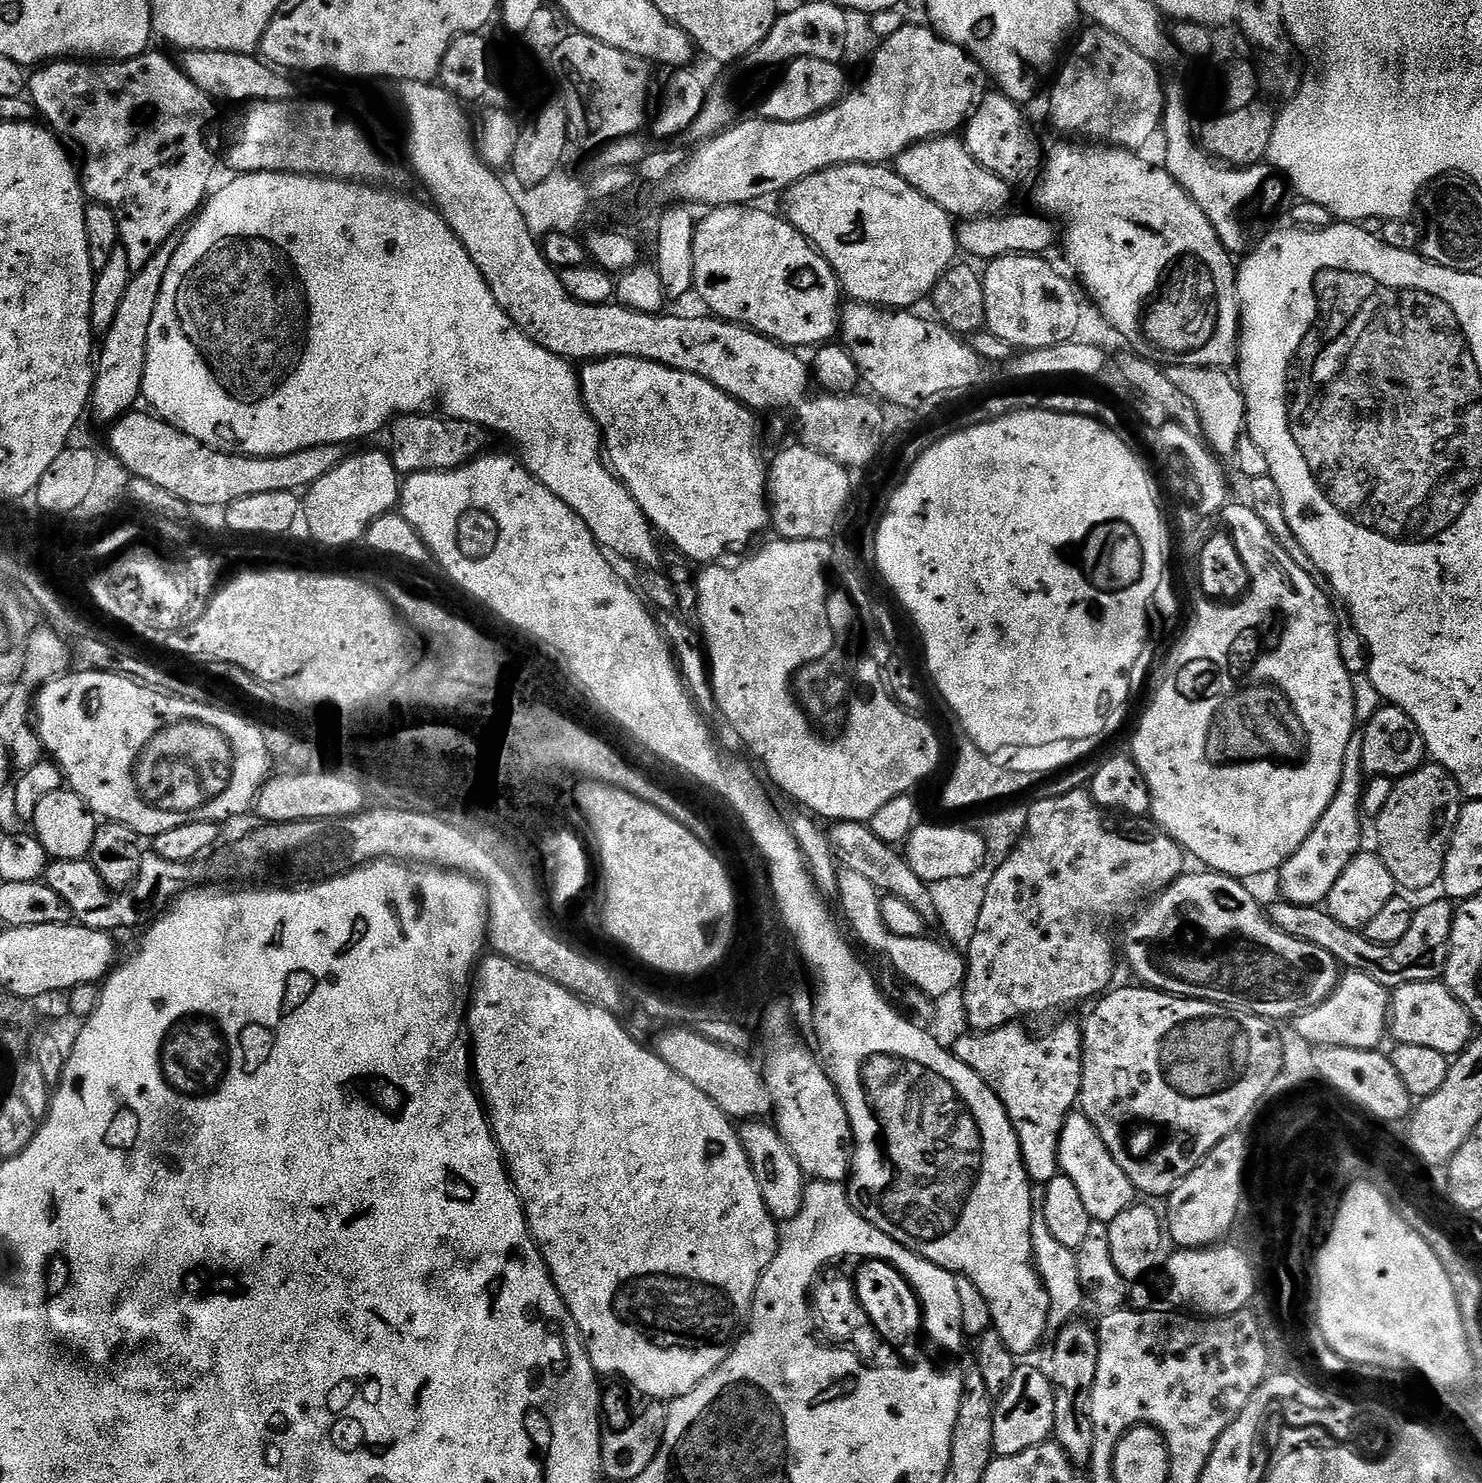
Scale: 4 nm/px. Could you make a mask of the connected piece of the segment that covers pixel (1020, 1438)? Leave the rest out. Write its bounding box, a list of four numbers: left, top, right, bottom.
[993,1363,1054,1456]

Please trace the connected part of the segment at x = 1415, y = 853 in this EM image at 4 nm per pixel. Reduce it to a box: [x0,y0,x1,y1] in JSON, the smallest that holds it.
[1374,762,1461,892]

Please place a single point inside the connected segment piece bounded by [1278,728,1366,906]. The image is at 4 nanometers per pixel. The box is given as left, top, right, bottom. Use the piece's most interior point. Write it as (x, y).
(1307, 877)

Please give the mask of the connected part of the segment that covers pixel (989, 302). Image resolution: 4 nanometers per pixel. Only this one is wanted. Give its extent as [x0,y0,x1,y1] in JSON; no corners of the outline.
[983,256,1080,350]

